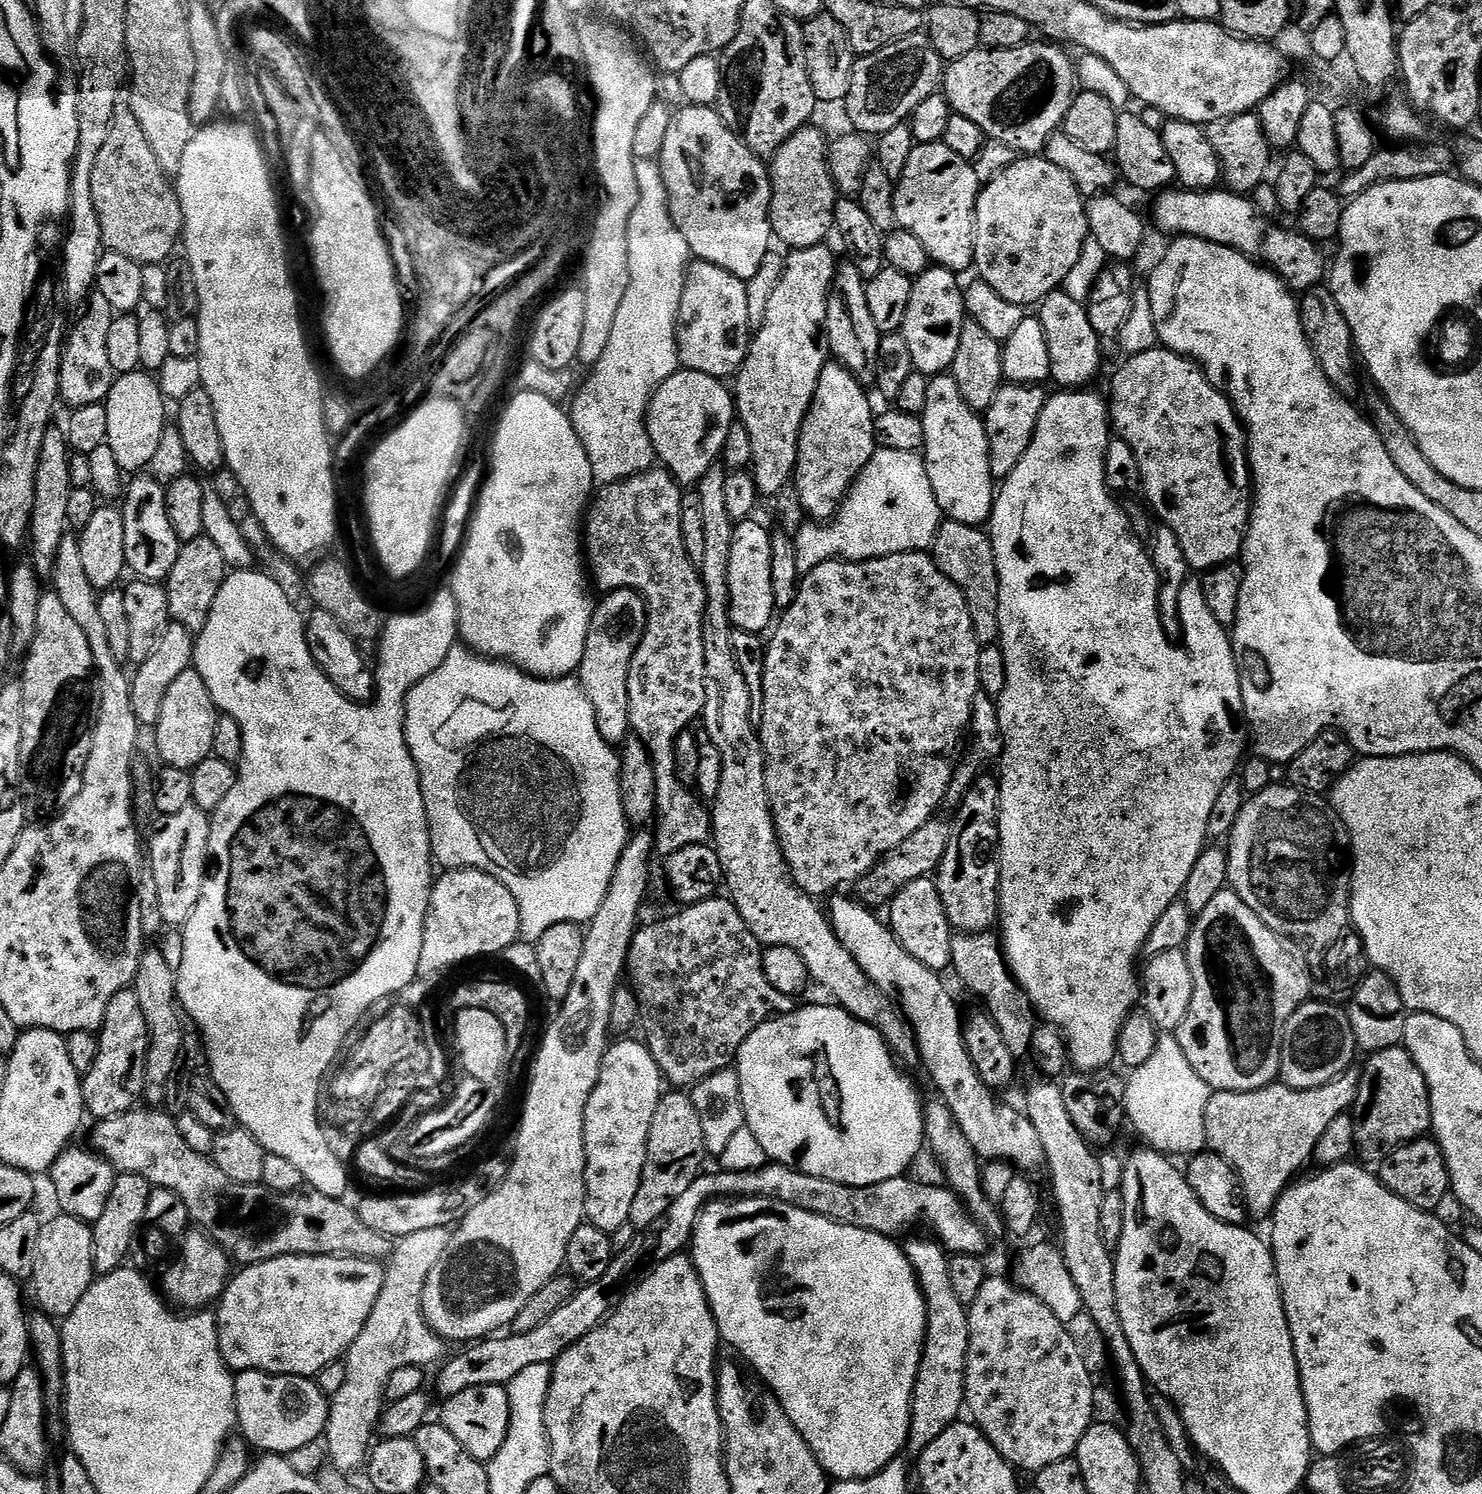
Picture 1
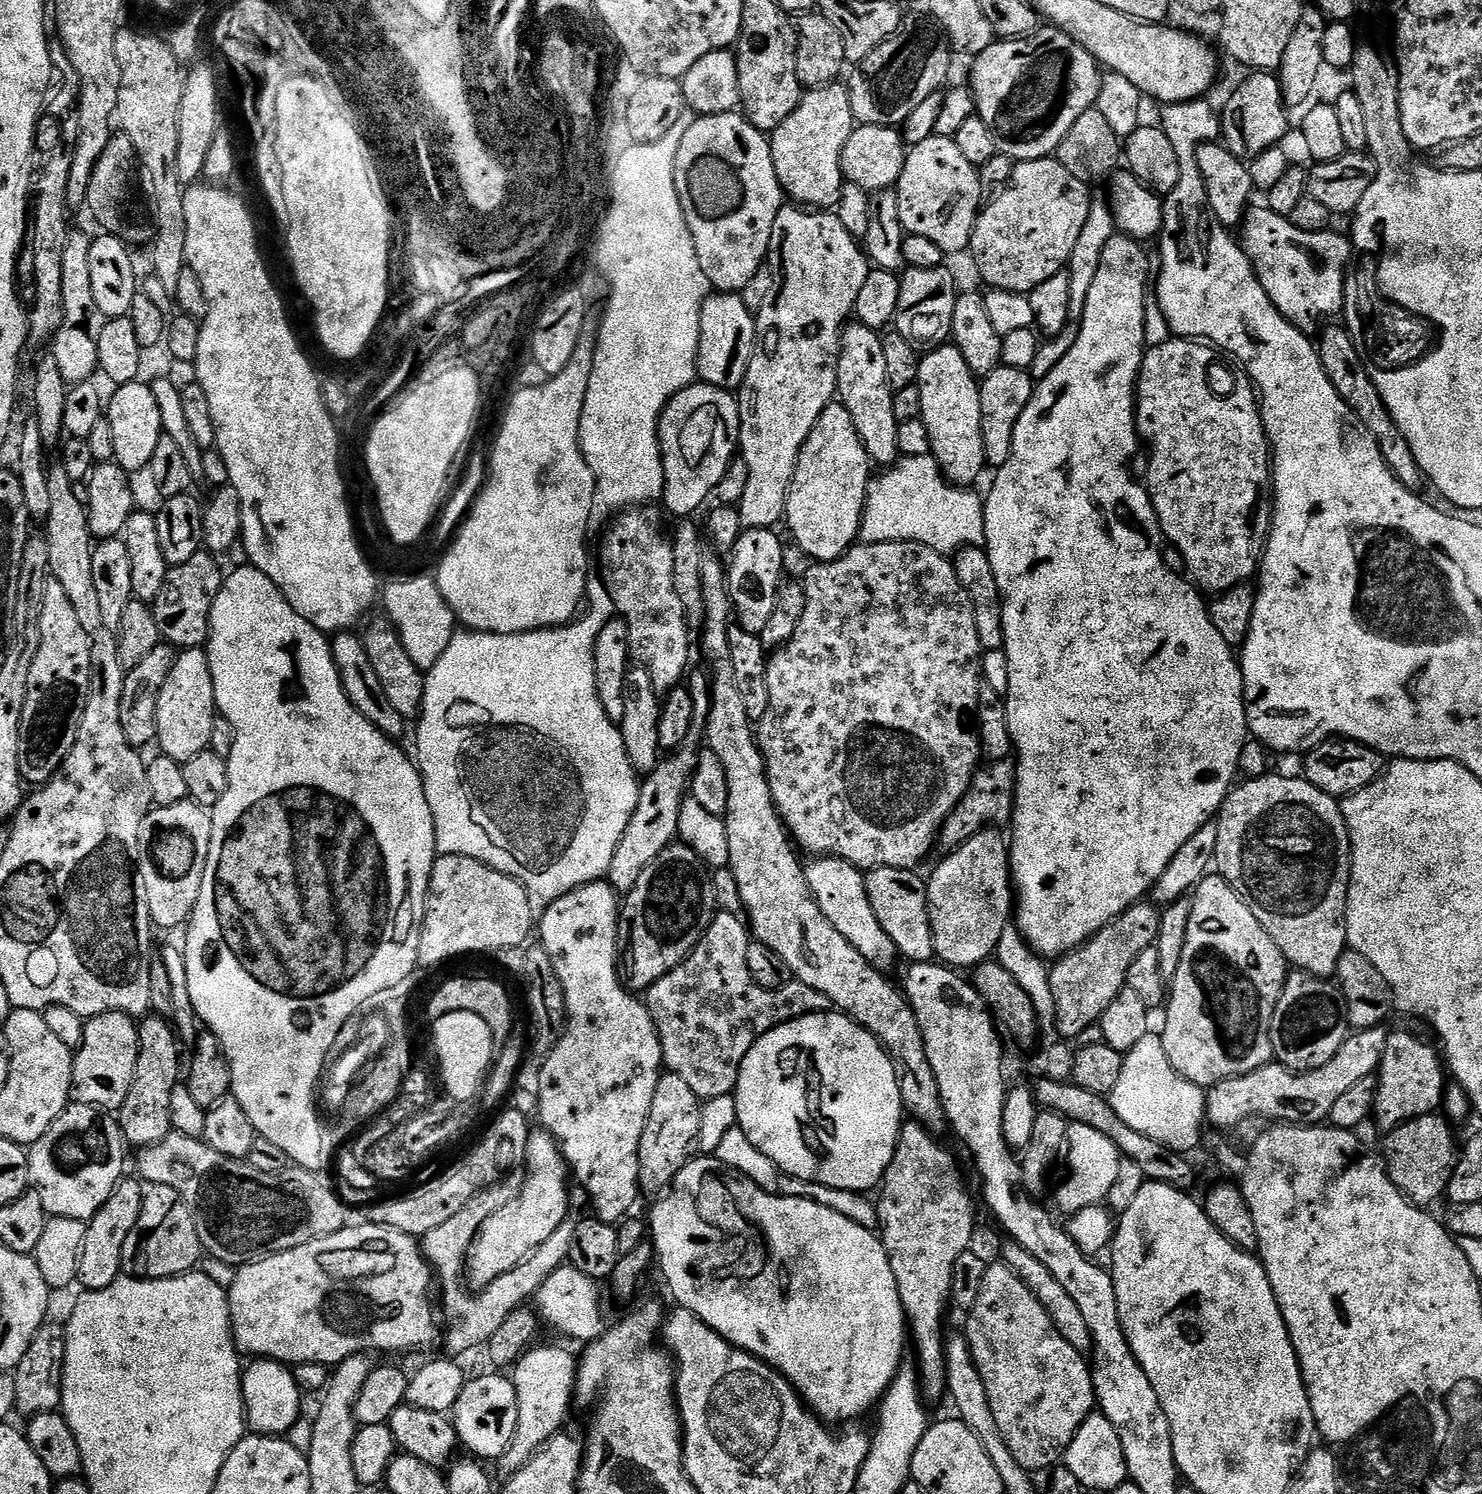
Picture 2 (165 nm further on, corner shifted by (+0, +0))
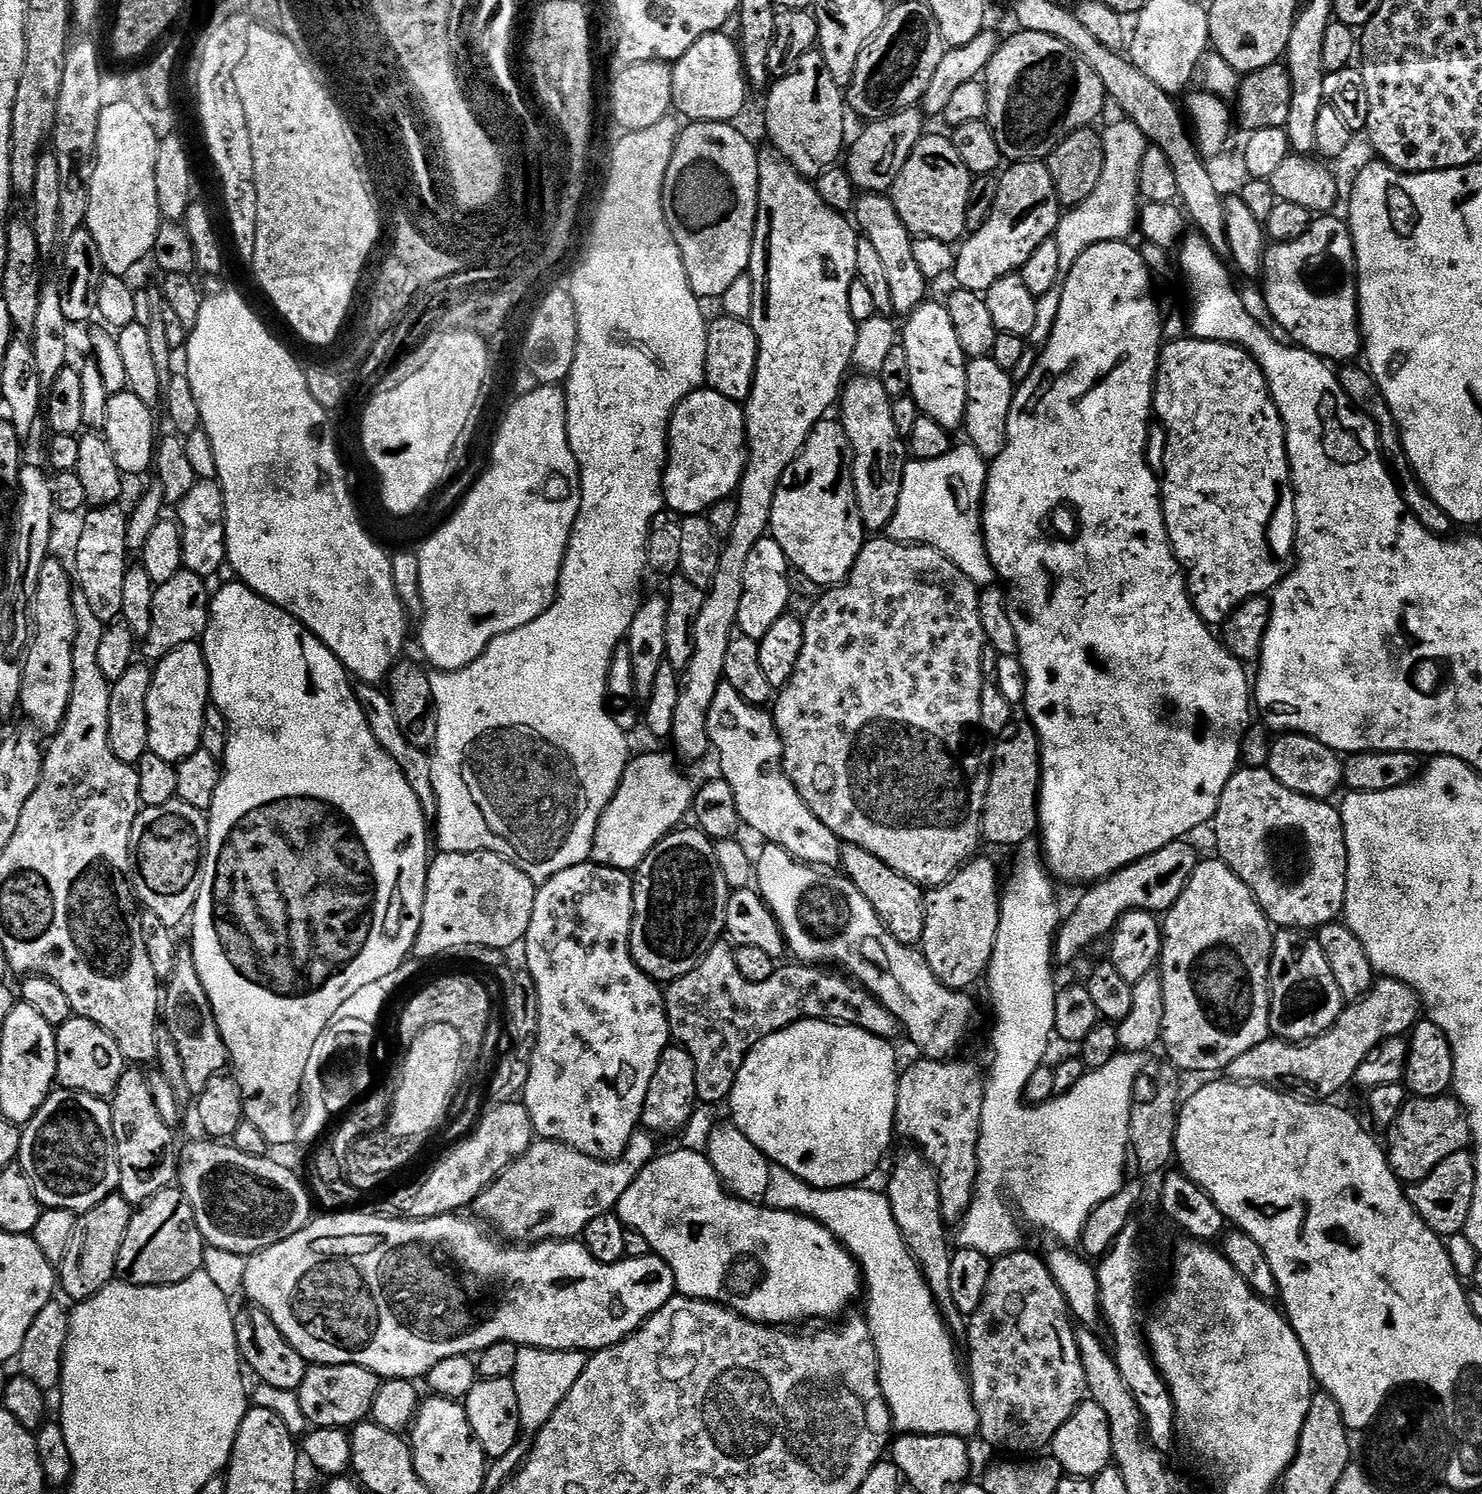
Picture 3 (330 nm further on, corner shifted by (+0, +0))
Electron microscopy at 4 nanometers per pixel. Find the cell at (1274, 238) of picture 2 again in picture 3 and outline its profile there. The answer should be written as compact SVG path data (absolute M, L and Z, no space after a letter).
M1336 214L1313 219L1302 238L1289 244L1272 244L1264 254L1262 281L1269 314L1293 345L1305 348L1325 362L1352 362L1362 352L1358 296L1352 290L1344 292L1354 276L1350 267L1353 260L1352 230Z

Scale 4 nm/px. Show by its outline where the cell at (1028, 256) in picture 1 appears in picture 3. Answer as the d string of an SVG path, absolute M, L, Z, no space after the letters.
M1025 160L1013 163L1009 168L1012 169L1008 173L1005 171L999 177L996 185L994 210L990 210L990 214L983 226L977 232L971 233L963 241L963 243L965 242L964 245L962 245L963 243L959 245L956 253L955 283L971 292L983 294L990 290L990 286L994 286L994 282L998 282L998 278L1006 278L1019 273L1020 268L1026 266L1026 262L1030 262L1030 256L1034 254L1034 250L1038 250L1038 246L1042 246L1042 242L1055 237L1056 228L1060 225L1062 205L1056 193L1054 178L1050 174L1047 163Z

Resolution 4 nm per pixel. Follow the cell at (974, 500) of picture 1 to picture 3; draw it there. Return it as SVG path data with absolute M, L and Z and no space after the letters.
M925 302L902 324L902 347L910 365L910 394L921 413L952 434L963 429L966 414L966 370L969 357L964 355L954 331L954 322L943 303Z

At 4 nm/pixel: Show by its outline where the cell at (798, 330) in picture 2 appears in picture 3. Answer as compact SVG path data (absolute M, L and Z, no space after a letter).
M772 150L760 156L758 198L763 211L768 211L768 228L772 233L768 236L768 260L756 258L750 265L754 282L754 310L750 323L758 342L758 358L752 393L744 408L746 463L735 497L737 518L734 528L723 541L718 558L718 574L714 574L711 586L706 589L702 611L698 613L698 622L694 622L694 658L690 658L683 672L679 673L678 707L674 710L670 744L673 744L671 747L681 761L700 760L710 752L708 711L724 678L726 645L730 634L737 631L738 606L742 606L744 575L750 550L754 550L754 546L758 546L758 542L769 535L770 506L774 504L774 490L778 490L782 474L796 461L796 455L802 450L810 430L814 430L816 423L831 413L828 412L831 408L833 411L840 399L846 377L852 368L858 327L856 319L850 314L850 286L858 278L858 232L853 221L845 213L826 206L826 202L822 202L816 193L815 183L795 172Z

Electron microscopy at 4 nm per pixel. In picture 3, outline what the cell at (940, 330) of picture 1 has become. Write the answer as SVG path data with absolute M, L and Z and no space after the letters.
M864 194L854 204L854 224L861 233L866 234L870 242L874 242L874 250L877 251L884 268L886 279L890 286L890 302L894 302L894 313L897 317L907 318L911 316L918 306L929 299L928 288L930 282L922 274L921 268L914 259L912 249L913 235L902 222L900 211L894 206L894 202L884 194Z

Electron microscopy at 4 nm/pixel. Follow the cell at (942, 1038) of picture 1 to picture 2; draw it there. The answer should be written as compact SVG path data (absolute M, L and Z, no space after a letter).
M837 856L812 858L804 864L806 882L830 926L850 942L866 958L866 962L873 964L875 968L889 970L898 961L898 953L894 942L890 942L890 934L882 930L882 922L874 918L874 906L870 906L870 898L866 894L864 885L865 873L854 867L850 862L840 860Z

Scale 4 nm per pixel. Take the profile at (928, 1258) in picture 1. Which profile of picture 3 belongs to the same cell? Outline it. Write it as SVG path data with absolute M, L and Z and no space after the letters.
M916 1058L916 1061L908 1069L899 1073L896 1082L896 1126L895 1131L904 1140L909 1140L909 1145L915 1146L922 1153L925 1160L936 1170L936 1177L940 1183L940 1197L942 1198L942 1210L944 1219L948 1222L959 1222L964 1219L968 1211L968 1204L972 1200L972 1190L976 1187L976 1174L978 1172L978 1142L980 1141L980 1115L982 1114L982 1102L984 1101L984 1085L986 1083L982 1072L979 1072L968 1060L961 1058L949 1058L946 1060L929 1060L927 1058Z

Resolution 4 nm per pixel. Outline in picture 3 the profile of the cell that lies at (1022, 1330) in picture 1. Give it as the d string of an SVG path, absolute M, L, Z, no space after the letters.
M1021 1250L1019 1252L1011 1252L1005 1256L999 1257L993 1263L990 1270L990 1282L986 1286L986 1298L982 1298L982 1306L978 1306L978 1310L974 1310L974 1314L967 1317L966 1320L966 1337L968 1336L968 1364L966 1360L966 1372L970 1377L970 1387L972 1389L972 1401L976 1407L978 1414L979 1439L984 1439L992 1448L1001 1448L1004 1454L1036 1454L1041 1450L1047 1449L1051 1445L1054 1434L1058 1432L1074 1414L1074 1410L1080 1404L1083 1404L1088 1391L1088 1383L1086 1382L1086 1374L1082 1370L1082 1358L1078 1354L1078 1342L1076 1341L1076 1328L1074 1327L1073 1317L1068 1311L1068 1303L1062 1294L1062 1290L1058 1290L1058 1282L1054 1282L1054 1278L1050 1274L1047 1263L1043 1259L1040 1260L1032 1252Z

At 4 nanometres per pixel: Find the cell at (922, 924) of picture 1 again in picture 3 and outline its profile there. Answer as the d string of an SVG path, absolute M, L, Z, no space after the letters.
M844 844L841 847L839 867L843 875L847 876L850 882L854 882L854 886L858 886L858 894L862 894L866 902L870 902L874 914L895 940L903 944L919 945L924 933L924 898L926 895L921 885L898 874L898 870L886 866L882 858L874 858L874 854L853 844Z

